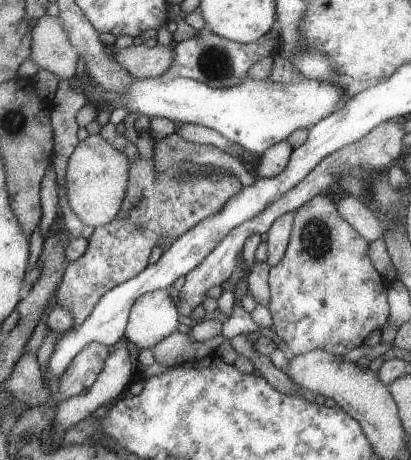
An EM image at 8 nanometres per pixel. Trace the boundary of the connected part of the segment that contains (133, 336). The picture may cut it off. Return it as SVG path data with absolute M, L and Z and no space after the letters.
M168 289L146 292L131 308L125 338L139 349L153 348L177 330L179 315Z

